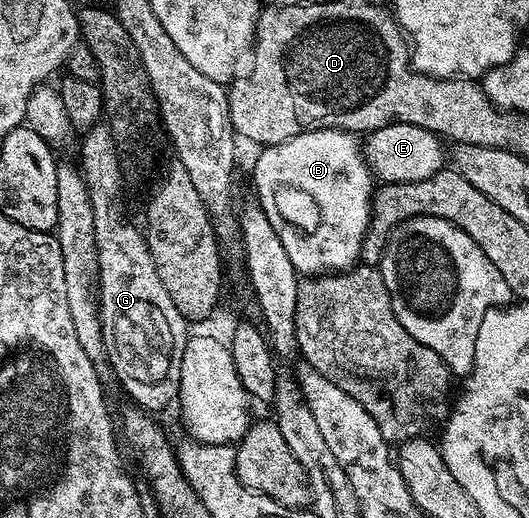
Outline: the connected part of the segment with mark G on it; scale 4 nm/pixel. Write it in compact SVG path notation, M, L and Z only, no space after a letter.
M100 220L100 228L94 228L97 246L98 275L98 315L100 329L98 336L104 339L104 352L108 355L108 364L114 375L120 379L122 387L128 391L133 405L143 408L149 414L156 414L159 408L175 401L180 395L180 371L182 370L182 354L190 335L189 321L185 320L179 310L170 302L170 294L166 294L166 286L162 286L162 278L158 278L158 270L148 253L148 242L144 233L132 222L126 222L121 228L108 228L104 220Z

